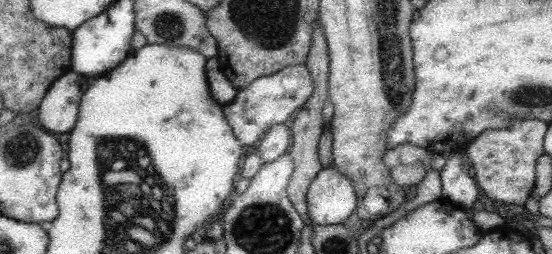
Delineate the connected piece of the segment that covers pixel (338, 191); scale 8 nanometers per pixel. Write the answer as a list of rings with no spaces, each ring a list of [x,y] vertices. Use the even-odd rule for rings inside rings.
[[[335,166],[321,168],[306,193],[308,216],[313,223],[334,227],[356,209],[356,188]]]

